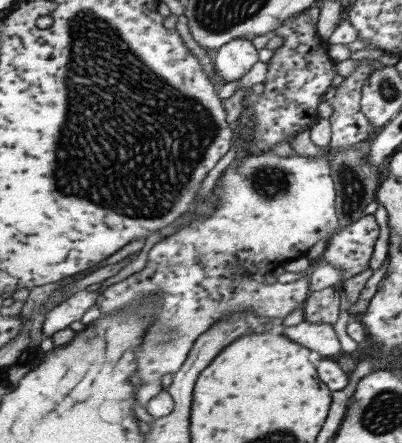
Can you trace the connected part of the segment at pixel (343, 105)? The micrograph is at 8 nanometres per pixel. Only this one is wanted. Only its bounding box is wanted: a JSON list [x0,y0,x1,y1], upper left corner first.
[327,59,374,151]

